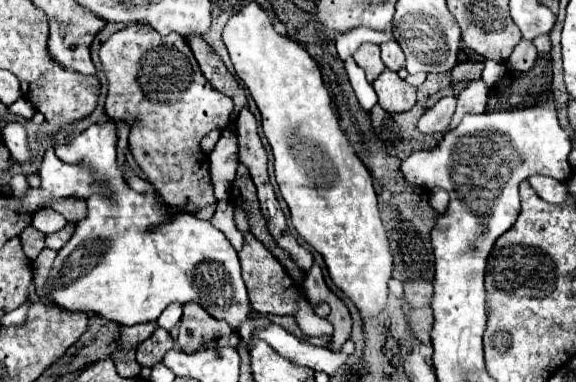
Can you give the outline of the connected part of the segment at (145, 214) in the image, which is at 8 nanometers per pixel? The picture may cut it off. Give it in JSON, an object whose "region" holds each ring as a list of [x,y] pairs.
{"region":[[[114,122],[93,124],[73,140],[55,144],[55,156],[65,164],[83,164],[97,174],[97,192],[89,196],[87,218],[77,222],[73,236],[59,250],[55,264],[47,280],[47,296],[69,312],[97,312],[103,318],[119,322],[123,326],[155,322],[159,314],[173,302],[201,304],[213,318],[225,320],[231,328],[237,328],[249,318],[251,304],[241,278],[241,266],[237,252],[221,230],[211,220],[201,220],[197,214],[171,208],[163,202],[157,190],[139,194],[127,186],[117,164],[118,130]]]}

